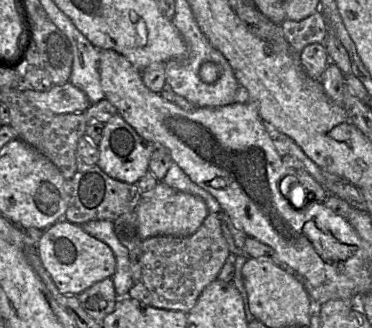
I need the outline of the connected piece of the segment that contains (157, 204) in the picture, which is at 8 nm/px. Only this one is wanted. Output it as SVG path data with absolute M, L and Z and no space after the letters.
M158 181L149 192L141 194L135 212L142 240L161 235L189 237L199 229L209 214L207 205L201 197L171 188L162 181Z

